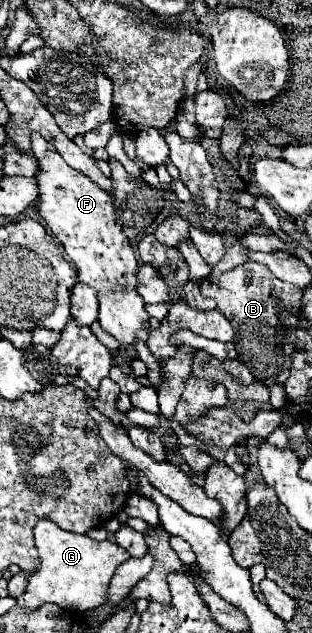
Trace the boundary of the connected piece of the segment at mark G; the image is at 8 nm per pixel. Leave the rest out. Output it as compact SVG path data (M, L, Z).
M39 519L35 525L35 547L41 567L29 575L27 591L17 597L17 607L37 609L43 603L55 603L69 611L89 611L107 603L107 589L115 569L129 559L129 553L113 541L93 541L87 535L63 531L49 519Z

